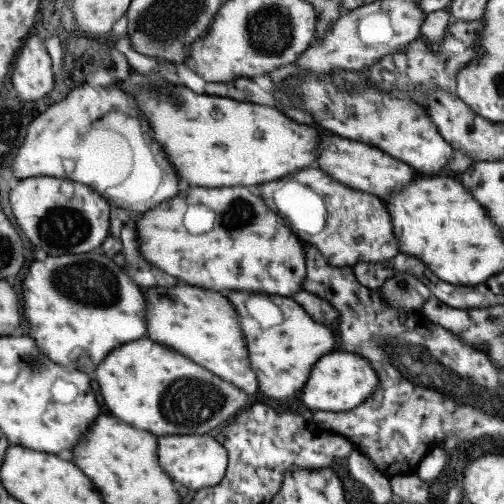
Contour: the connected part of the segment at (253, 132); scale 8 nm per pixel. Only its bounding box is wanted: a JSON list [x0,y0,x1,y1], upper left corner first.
[115,70,318,189]

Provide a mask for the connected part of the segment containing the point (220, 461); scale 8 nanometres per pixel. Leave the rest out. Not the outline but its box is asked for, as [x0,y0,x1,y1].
[157,433,227,491]

